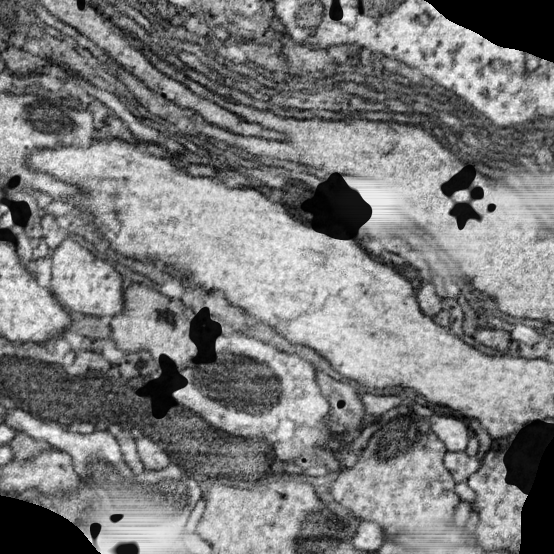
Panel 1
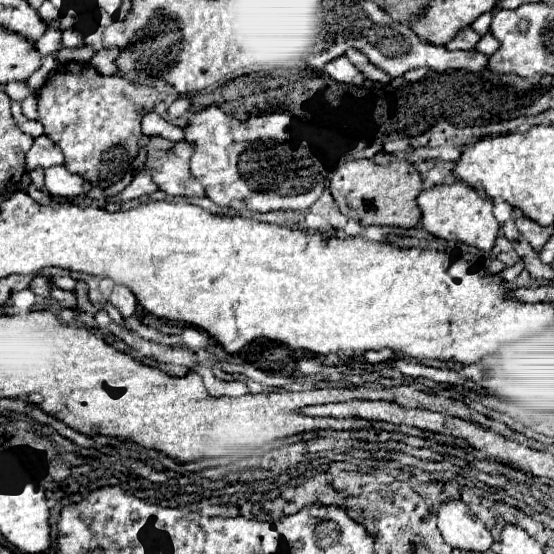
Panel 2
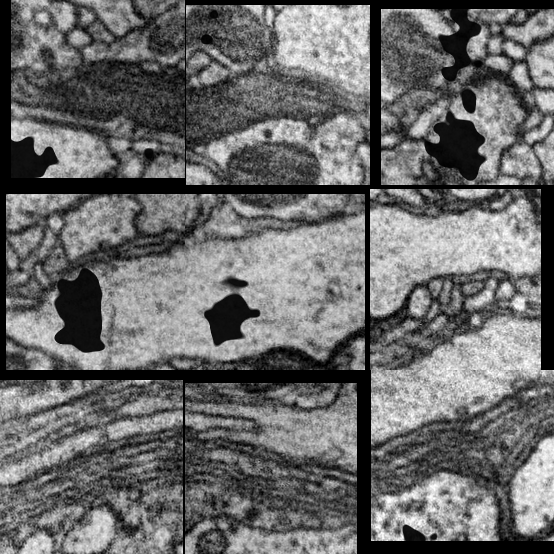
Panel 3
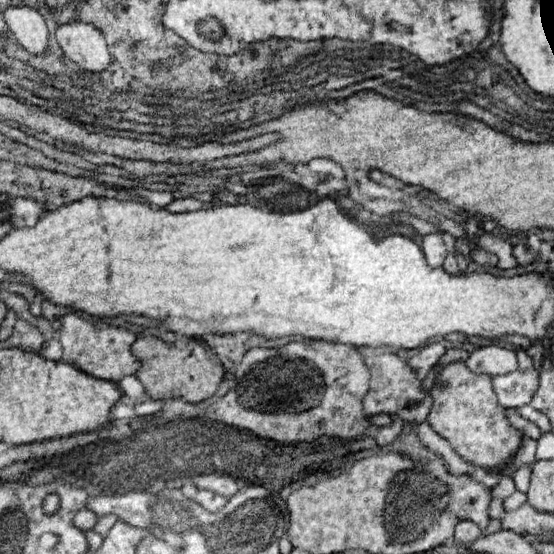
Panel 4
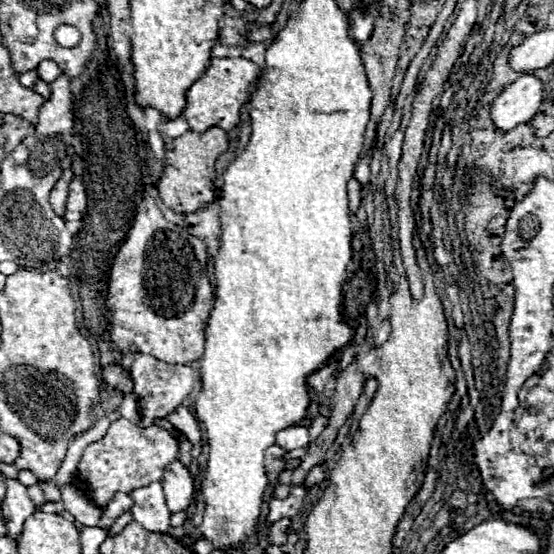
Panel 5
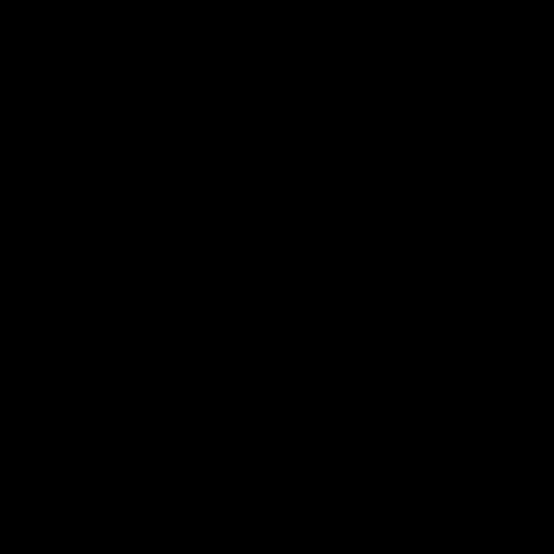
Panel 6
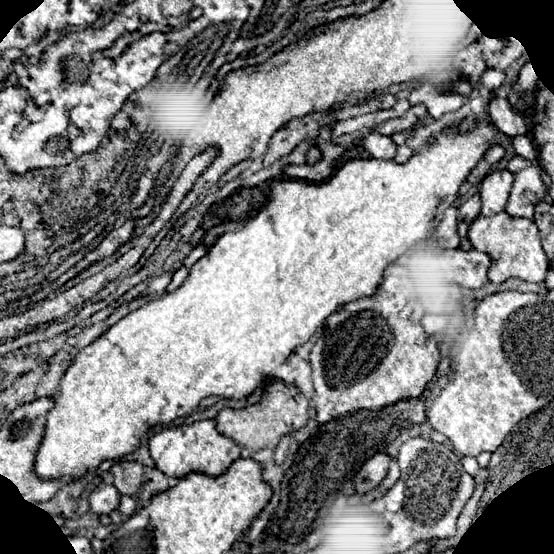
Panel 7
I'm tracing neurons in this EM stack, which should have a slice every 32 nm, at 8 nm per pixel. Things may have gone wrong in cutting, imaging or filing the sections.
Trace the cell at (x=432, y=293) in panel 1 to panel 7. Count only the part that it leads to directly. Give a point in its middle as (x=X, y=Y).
(x=377, y=145)

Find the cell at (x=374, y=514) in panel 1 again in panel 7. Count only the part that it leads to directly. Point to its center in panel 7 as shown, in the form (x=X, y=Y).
(x=513, y=244)

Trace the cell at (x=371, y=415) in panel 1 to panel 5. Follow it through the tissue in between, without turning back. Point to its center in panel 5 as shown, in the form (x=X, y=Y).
(x=185, y=419)

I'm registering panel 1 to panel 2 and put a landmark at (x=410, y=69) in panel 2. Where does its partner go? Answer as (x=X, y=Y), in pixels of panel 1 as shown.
(x=87, y=435)

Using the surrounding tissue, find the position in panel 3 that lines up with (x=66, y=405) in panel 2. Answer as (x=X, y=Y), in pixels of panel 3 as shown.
(x=488, y=391)

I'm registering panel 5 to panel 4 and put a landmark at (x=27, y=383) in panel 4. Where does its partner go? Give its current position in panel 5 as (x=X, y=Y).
(x=189, y=20)

